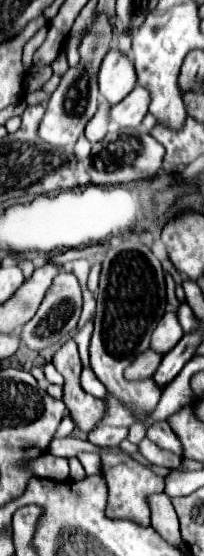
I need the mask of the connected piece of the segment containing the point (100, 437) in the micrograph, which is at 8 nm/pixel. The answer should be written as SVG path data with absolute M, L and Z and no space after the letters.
M94 428L88 434L88 442L96 446L108 446L108 448L120 446L120 442L126 438L128 438L128 428Z

